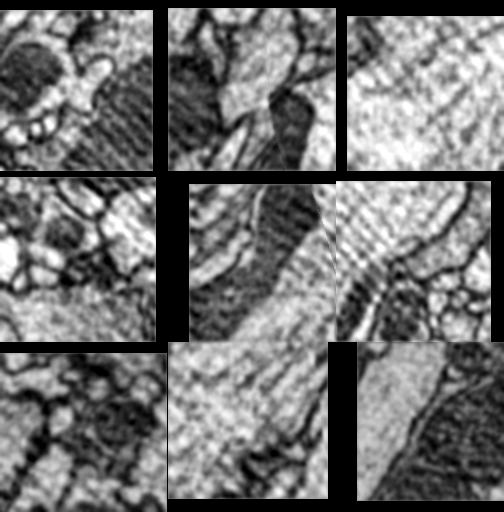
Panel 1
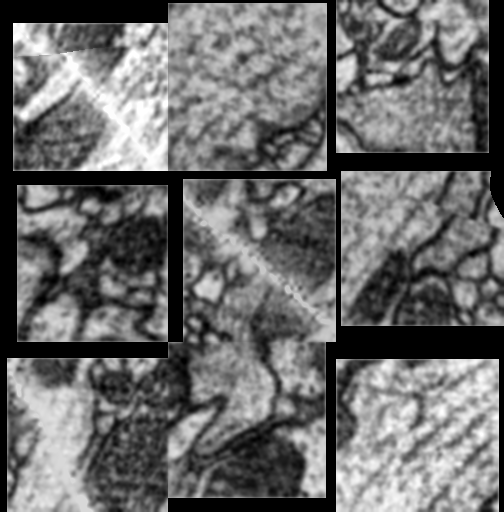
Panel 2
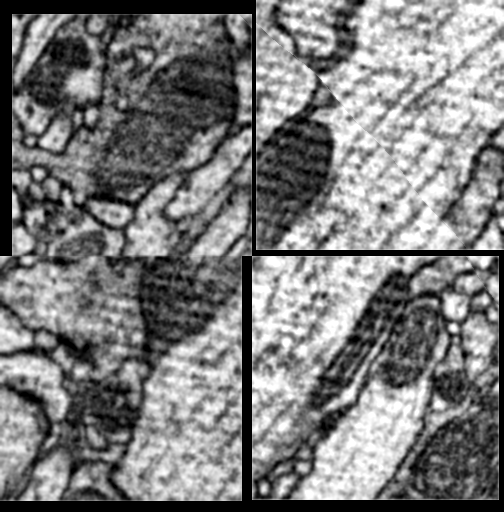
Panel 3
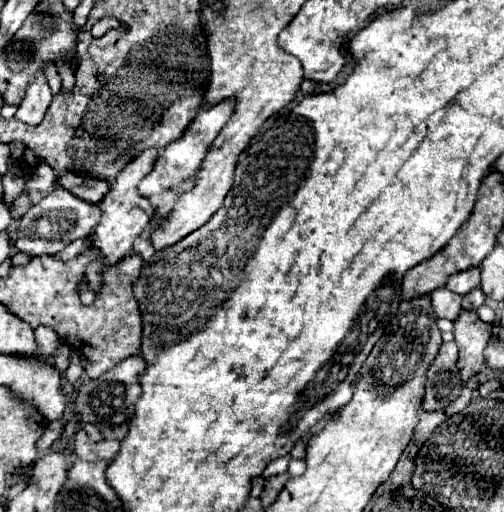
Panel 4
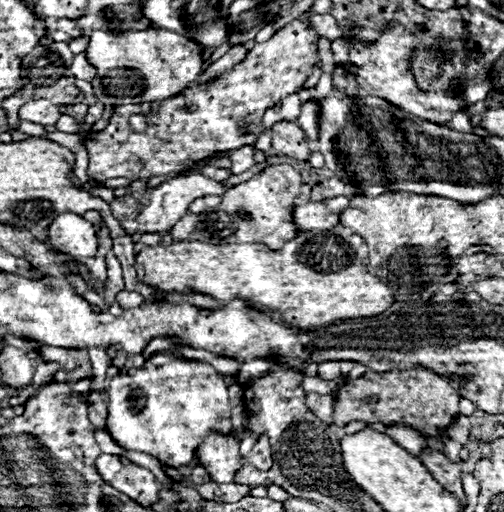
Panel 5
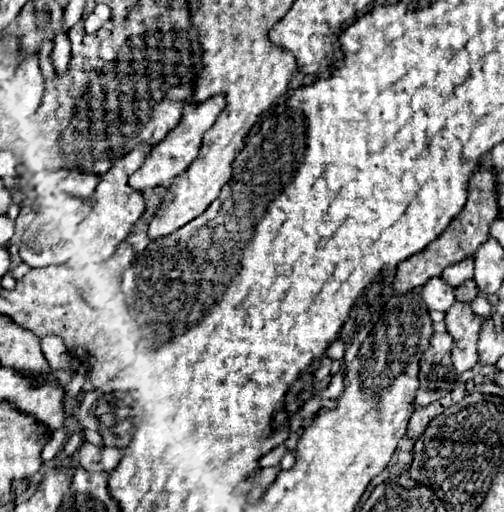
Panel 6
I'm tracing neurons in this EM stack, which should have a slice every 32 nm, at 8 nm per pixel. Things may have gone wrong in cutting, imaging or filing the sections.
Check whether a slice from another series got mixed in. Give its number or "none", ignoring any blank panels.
5

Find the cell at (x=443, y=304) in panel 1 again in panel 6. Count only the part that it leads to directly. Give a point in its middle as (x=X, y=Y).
(x=439, y=296)

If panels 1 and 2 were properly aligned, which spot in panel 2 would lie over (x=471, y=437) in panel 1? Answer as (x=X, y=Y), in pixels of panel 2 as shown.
(x=129, y=468)

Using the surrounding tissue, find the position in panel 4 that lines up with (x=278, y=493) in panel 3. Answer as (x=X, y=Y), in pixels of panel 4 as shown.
(x=272, y=491)

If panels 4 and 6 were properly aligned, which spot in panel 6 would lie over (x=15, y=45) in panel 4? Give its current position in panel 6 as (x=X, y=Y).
(x=7, y=38)

